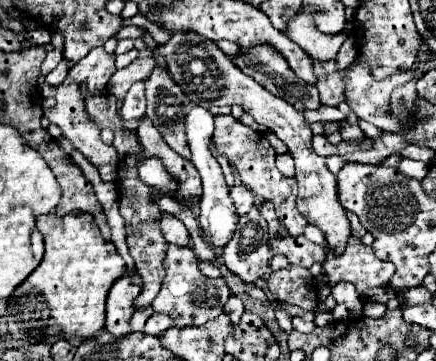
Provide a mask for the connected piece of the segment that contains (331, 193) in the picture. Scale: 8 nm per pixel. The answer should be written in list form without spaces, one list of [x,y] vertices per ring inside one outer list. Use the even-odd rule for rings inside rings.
[[[173,32],[171,40],[157,48],[161,56],[165,56],[171,78],[183,88],[187,98],[203,108],[211,106],[225,106],[225,104],[239,104],[247,114],[251,114],[259,124],[267,126],[279,140],[283,140],[289,148],[289,154],[295,160],[297,172],[295,178],[299,182],[299,196],[297,196],[297,208],[307,218],[307,222],[315,224],[327,240],[327,248],[333,252],[343,252],[351,230],[347,212],[337,200],[337,178],[333,172],[329,172],[325,158],[317,156],[311,148],[311,128],[305,120],[303,112],[291,106],[289,102],[273,96],[269,90],[265,90],[261,84],[257,84],[251,76],[245,76],[229,56],[225,56],[215,42],[193,34],[193,32]]]

